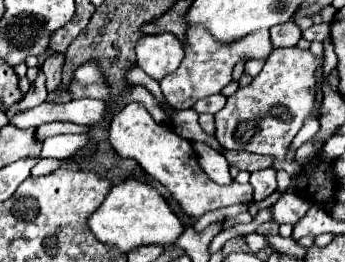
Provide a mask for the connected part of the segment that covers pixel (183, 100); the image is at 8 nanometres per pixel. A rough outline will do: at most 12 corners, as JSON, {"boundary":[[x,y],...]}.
{"boundary":[[190,26],[180,68],[160,82],[178,110],[218,94],[240,60],[266,60],[268,30],[220,42]]}

